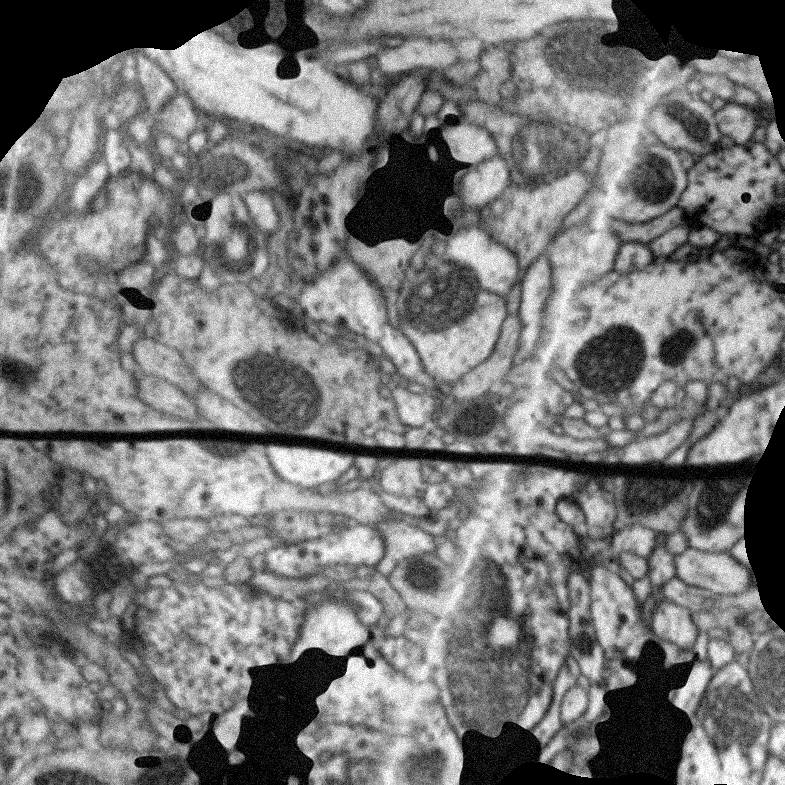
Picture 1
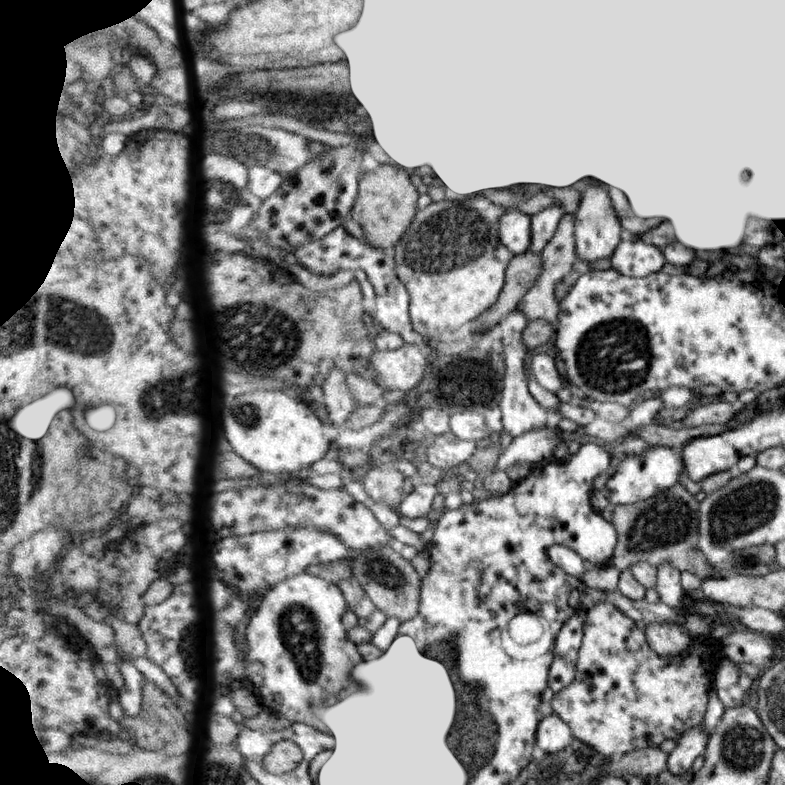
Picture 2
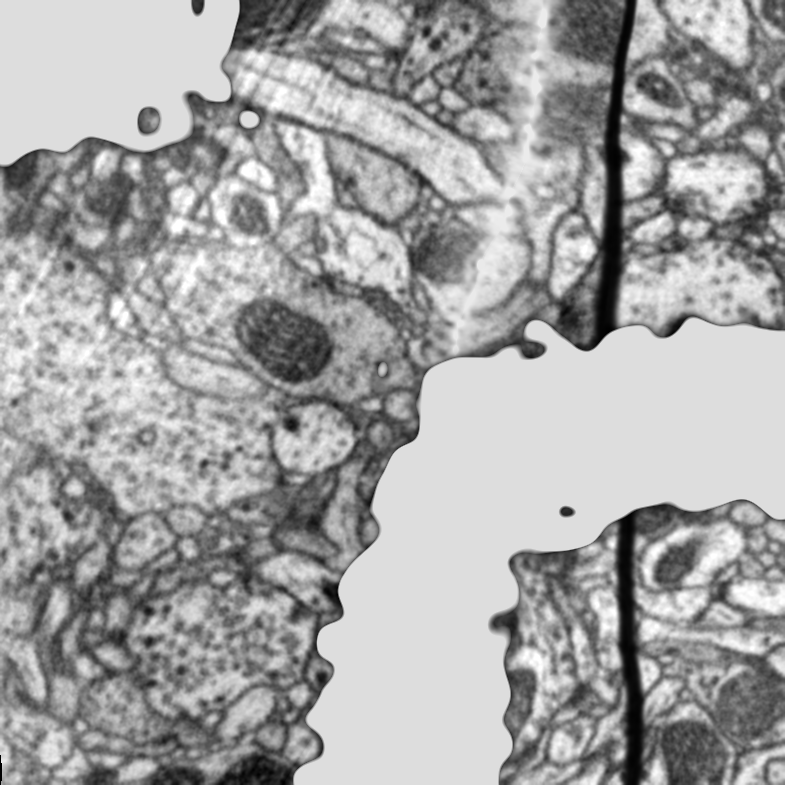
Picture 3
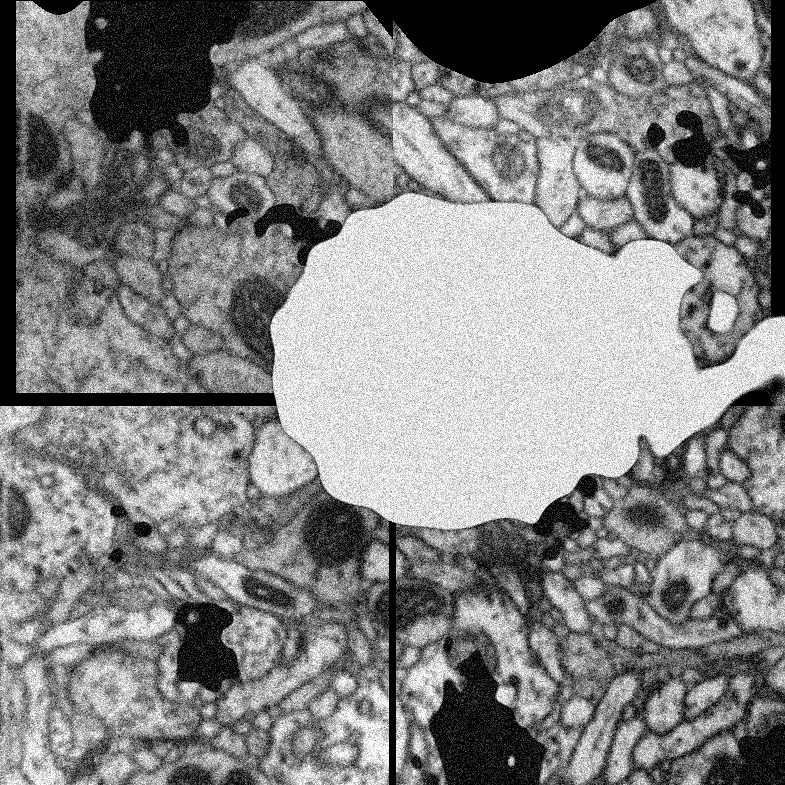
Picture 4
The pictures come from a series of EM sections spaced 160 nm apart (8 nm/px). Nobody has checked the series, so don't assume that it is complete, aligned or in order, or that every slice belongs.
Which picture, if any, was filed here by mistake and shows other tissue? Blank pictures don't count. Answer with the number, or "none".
none

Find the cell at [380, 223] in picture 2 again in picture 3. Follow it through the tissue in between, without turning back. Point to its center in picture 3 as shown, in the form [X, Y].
[388, 189]

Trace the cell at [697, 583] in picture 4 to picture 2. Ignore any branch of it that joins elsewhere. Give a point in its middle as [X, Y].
[760, 507]

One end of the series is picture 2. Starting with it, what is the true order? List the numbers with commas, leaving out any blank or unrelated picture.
2, 1, 3, 4

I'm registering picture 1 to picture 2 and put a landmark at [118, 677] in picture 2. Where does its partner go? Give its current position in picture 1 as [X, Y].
[105, 674]

